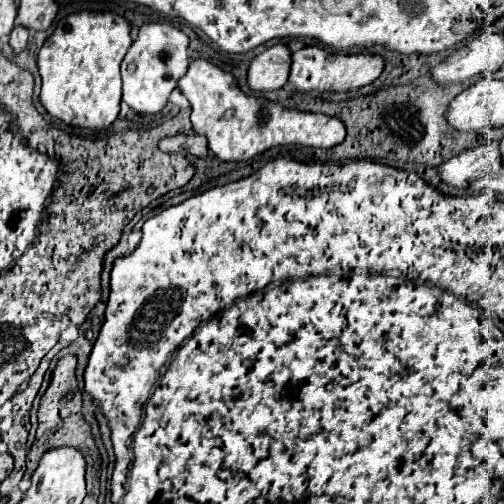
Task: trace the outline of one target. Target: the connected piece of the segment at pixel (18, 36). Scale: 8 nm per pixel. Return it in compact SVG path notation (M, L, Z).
M16 26L12 32L10 32L10 46L16 50L16 52L22 52L26 48L26 42L30 38L30 30L28 28L22 28L22 26Z

